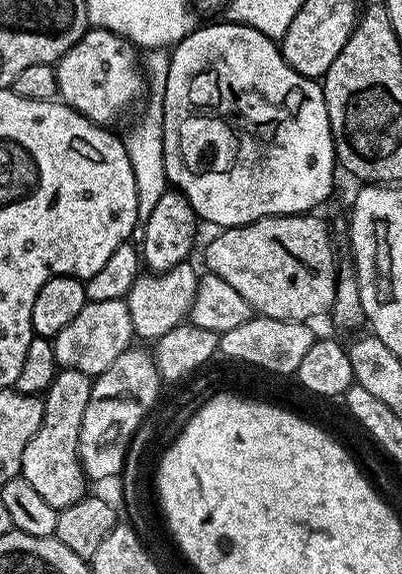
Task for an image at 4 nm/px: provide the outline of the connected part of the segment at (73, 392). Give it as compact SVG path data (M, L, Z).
M60 368L42 397L41 426L37 434L29 438L25 454L21 454L23 480L29 482L29 486L33 486L33 490L37 490L37 494L41 494L41 498L54 508L73 506L73 502L82 500L89 492L89 481L83 475L83 463L79 460L79 435L92 383L92 377L81 370Z

